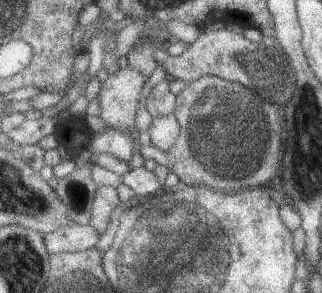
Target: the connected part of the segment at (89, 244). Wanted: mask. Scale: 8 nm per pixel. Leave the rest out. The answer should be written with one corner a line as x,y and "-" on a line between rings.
73,224
46,234
46,244
52,254
59,252
78,252
95,248
101,241
101,232
93,224
82,226

